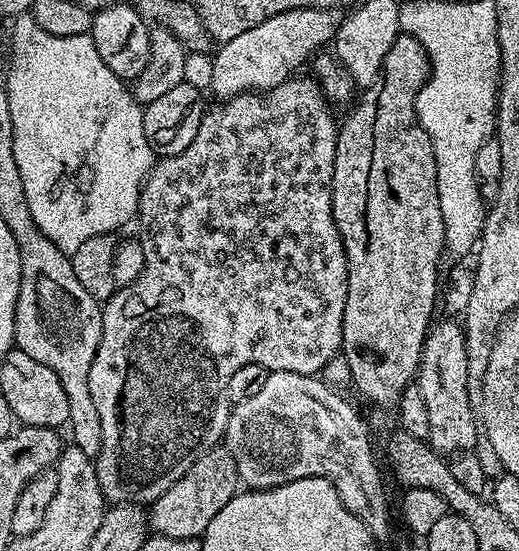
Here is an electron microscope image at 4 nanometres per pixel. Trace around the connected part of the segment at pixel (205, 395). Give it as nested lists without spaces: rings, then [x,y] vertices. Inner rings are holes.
[[[293,74],[278,86],[267,89],[265,92],[253,90],[239,96],[234,96],[231,100],[221,103],[219,105],[221,108],[209,107],[205,111],[204,117],[200,120],[198,134],[194,134],[194,140],[190,142],[190,146],[186,146],[186,150],[182,150],[182,154],[177,156],[165,156],[157,159],[140,186],[140,205],[138,207],[140,233],[138,233],[138,239],[144,251],[144,269],[140,277],[133,284],[121,287],[110,299],[103,301],[102,338],[98,342],[98,350],[94,354],[94,362],[90,366],[90,378],[88,379],[90,382],[90,398],[94,398],[94,410],[98,410],[98,422],[101,423],[102,446],[100,447],[100,452],[94,457],[96,480],[100,484],[101,497],[105,501],[109,500],[109,505],[151,505],[153,500],[157,500],[159,496],[166,494],[166,490],[170,490],[170,486],[174,486],[174,482],[178,482],[178,478],[182,478],[182,474],[186,474],[186,470],[190,470],[190,466],[194,466],[194,462],[198,462],[198,458],[208,455],[209,452],[213,451],[221,443],[230,411],[230,401],[228,399],[230,378],[242,366],[260,364],[263,368],[267,368],[269,372],[293,372],[294,374],[315,377],[317,374],[323,373],[331,365],[328,363],[335,356],[338,356],[338,353],[341,351],[344,342],[344,311],[346,310],[346,290],[348,289],[348,263],[344,253],[344,243],[332,213],[332,175],[334,174],[334,158],[336,157],[338,120],[332,117],[334,108],[322,87],[321,81],[313,78],[311,75],[309,75],[310,77],[300,75]]]

